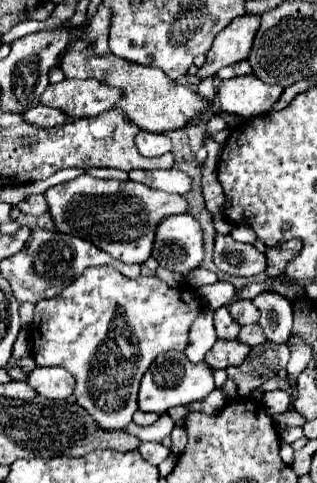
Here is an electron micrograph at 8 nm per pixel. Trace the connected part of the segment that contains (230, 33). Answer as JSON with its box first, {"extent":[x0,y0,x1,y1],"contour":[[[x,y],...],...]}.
{"extent":[198,16,260,78],"contour":[[[238,16],[232,20],[216,38],[206,54],[206,62],[198,68],[198,78],[210,78],[220,68],[242,62],[248,58],[256,28],[260,26],[260,16]]]}

